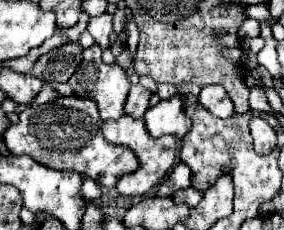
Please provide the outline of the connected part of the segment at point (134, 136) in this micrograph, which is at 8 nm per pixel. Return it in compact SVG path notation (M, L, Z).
M126 114L120 120L108 120L108 122L104 122L102 132L104 132L104 138L110 144L120 144L120 146L130 148L134 152L134 156L138 158L138 162L140 162L140 168L136 172L124 174L116 182L116 190L120 192L120 196L144 196L144 194L148 194L174 168L176 148L178 148L174 136L162 136L162 140L154 140L154 138L148 136L142 120L134 120L132 116L126 116Z

